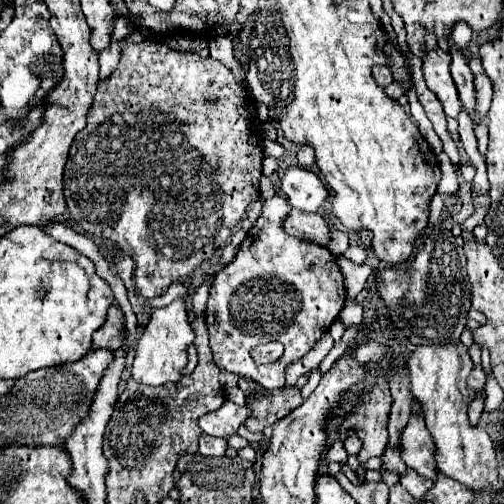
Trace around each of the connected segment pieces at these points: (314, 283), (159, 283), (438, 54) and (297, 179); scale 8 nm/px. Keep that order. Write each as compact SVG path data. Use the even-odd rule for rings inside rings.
M280 195L266 199L262 215L248 231L234 261L216 275L206 309L216 365L252 379L270 391L284 387L284 365L298 361L312 349L336 321L346 301L344 277L334 255L322 245L284 233L282 221L290 209L288 201ZM268 341L280 341L284 355L274 365L256 365L250 349Z
M118 41L118 45L120 45L120 63L108 79L98 83L94 105L88 111L88 125L76 135L70 147L70 157L64 169L64 195L66 195L66 203L72 219L82 227L84 233L112 241L126 255L134 259L134 265L136 265L134 285L142 297L154 299L166 293L166 289L174 281L180 281L180 277L186 279L190 271L194 271L198 265L208 261L214 255L214 251L222 247L228 241L228 237L238 229L238 225L246 215L248 205L258 199L258 181L262 177L262 149L248 143L248 137L252 135L250 125L252 125L254 109L246 99L246 91L240 85L236 85L226 65L222 65L212 57L204 59L204 57L192 55L192 51L172 49L166 43L158 43L158 41L140 41L140 43Z
M428 33L424 37L424 57L422 57L422 73L430 91L436 93L440 103L444 105L444 113L448 117L458 117L460 99L456 97L456 85L452 85L452 77L448 73L450 57L446 51L440 51L436 45L436 35Z
M288 167L284 177L280 179L280 191L290 201L292 207L314 213L328 197L326 185L318 179L318 175L306 167Z

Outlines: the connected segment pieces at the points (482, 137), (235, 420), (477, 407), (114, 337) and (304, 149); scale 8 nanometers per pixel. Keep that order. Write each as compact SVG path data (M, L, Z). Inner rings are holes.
M484 121L474 127L474 135L476 135L476 139L478 139L478 149L480 149L480 153L484 155L484 153L486 153L486 145L488 145L488 127L486 127Z
M224 401L224 405L204 417L200 417L198 425L206 435L212 437L232 437L238 433L238 427L248 419L252 411L248 407L240 407L232 401Z
M477 393L475 398L468 406L468 419L472 425L476 425L482 414L484 408L486 395L484 393Z
M112 305L108 309L108 319L106 323L94 333L94 339L92 339L92 347L96 349L118 349L120 347L120 341L124 337L122 333L124 329L124 317L122 317L122 309Z
M300 145L297 160L301 166L310 166L315 163L315 151L308 145Z

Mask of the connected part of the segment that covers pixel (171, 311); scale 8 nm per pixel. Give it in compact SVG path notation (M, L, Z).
M176 299L162 309L154 309L152 319L136 345L136 357L132 363L132 377L144 385L164 385L170 381L176 383L182 377L180 371L188 363L186 349L192 341L194 341L194 331L188 321L188 311L186 311L184 299Z

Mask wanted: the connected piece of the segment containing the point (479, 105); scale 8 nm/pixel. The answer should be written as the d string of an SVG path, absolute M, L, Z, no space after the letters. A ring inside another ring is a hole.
M476 75L474 77L474 87L476 87L476 117L482 121L482 119L486 119L488 109L490 109L492 83L488 81L486 75Z

